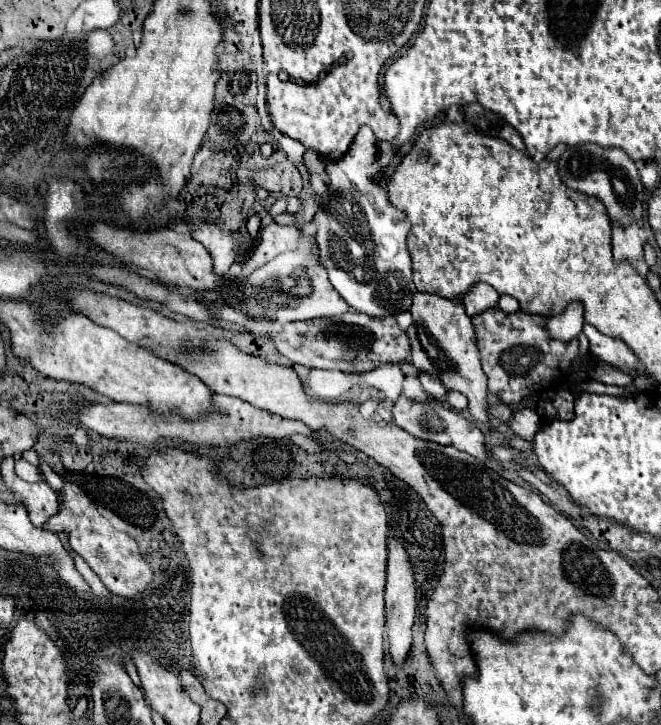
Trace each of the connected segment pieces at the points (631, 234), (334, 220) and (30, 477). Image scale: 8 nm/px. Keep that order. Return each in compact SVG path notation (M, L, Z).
M612 227L612 247L614 247L614 261L634 263L644 259L642 239L638 237L638 227L628 231L620 231L620 227Z
M360 127L348 153L338 161L326 163L326 173L330 175L330 193L318 199L320 209L314 221L316 221L316 243L320 247L320 259L328 271L330 283L354 311L364 313L368 317L384 319L410 311L412 297L418 293L418 289L412 283L412 261L406 249L406 235L410 231L410 223L404 213L396 211L388 203L388 195L384 189L386 181L382 175L382 163L378 157L378 145L372 129Z
M18 459L18 461L16 461L16 475L18 475L20 479L24 479L24 481L38 481L38 479L40 479L38 469L36 469L34 465L26 463L24 459Z

